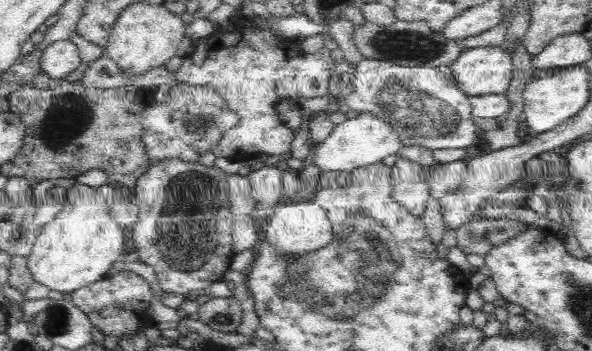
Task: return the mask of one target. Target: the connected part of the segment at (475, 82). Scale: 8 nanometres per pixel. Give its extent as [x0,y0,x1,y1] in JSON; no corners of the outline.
[450,46,514,96]

